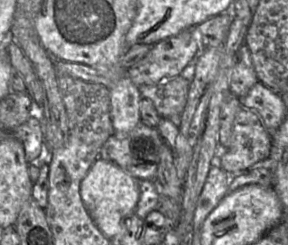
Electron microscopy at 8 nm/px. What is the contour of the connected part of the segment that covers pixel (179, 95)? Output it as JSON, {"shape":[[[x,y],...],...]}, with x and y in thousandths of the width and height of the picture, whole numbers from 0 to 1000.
{"shape":[[[653,265],[635,294],[594,327],[545,347],[486,347],[483,371],[497,404],[528,412],[563,482],[587,486],[618,510],[639,449],[674,269]]]}

